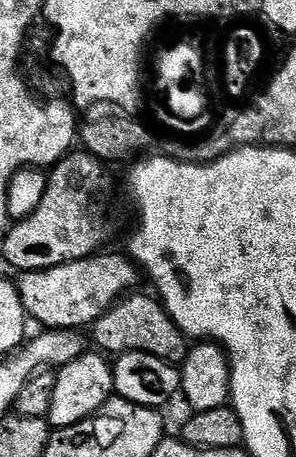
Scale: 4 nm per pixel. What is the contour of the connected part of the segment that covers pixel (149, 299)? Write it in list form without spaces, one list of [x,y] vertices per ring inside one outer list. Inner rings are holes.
[[[128,294],[116,301],[91,325],[90,333],[96,339],[95,347],[104,354],[123,354],[125,352],[145,352],[168,364],[179,366],[188,356],[189,337],[170,318],[163,304],[155,295],[136,296]]]

